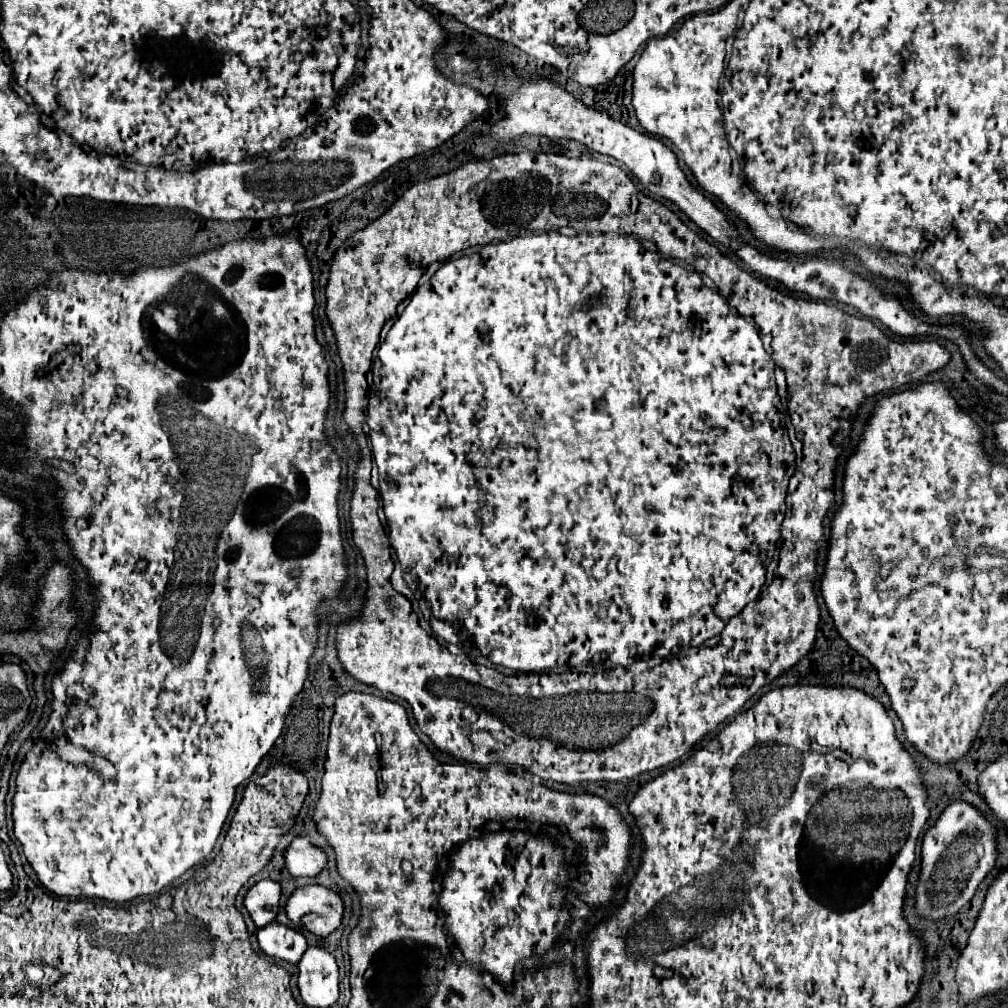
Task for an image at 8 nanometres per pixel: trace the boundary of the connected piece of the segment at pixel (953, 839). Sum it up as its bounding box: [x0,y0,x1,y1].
[915,801,995,921]

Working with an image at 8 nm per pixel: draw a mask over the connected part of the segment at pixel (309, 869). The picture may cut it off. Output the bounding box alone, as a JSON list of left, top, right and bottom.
[285,837,325,877]

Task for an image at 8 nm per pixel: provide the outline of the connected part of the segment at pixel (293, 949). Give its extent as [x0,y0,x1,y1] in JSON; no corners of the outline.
[257,921,307,965]

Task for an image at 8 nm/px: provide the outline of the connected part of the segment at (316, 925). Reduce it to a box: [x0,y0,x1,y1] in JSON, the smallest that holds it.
[285,885,343,937]

